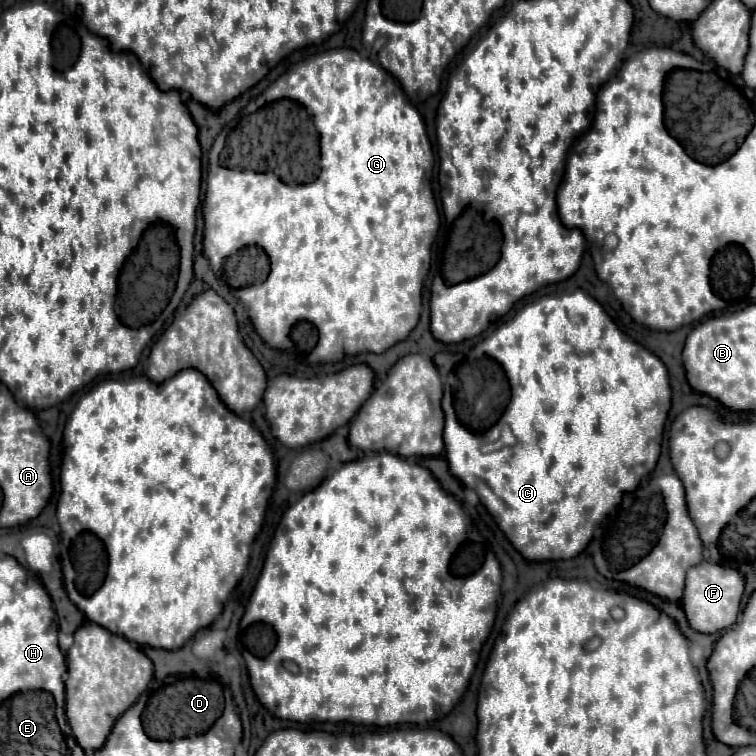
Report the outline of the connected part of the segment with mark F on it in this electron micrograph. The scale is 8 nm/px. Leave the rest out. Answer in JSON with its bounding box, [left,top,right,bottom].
[683,561,745,633]

